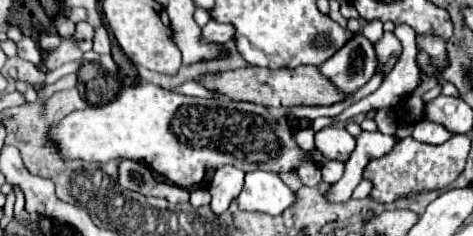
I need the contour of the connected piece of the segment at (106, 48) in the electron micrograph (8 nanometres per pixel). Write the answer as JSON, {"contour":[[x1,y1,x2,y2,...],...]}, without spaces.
{"contour":[[98,28,94,36,94,52,98,54,110,54,110,38,106,28]]}

